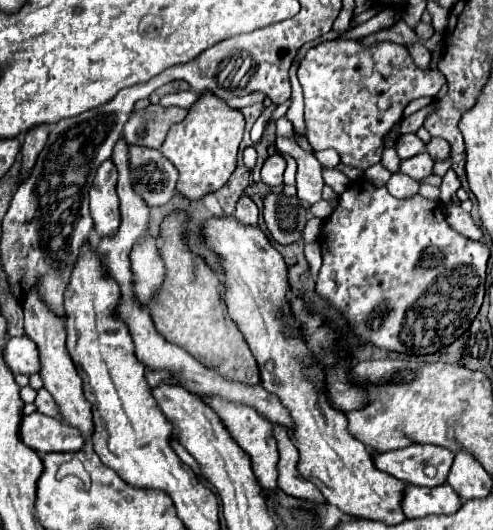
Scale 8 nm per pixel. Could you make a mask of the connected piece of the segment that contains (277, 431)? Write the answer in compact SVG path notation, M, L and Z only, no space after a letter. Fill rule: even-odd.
M274 424L274 438L276 438L276 444L278 444L278 454L280 454L280 460L278 460L278 486L290 496L306 498L306 500L312 500L312 502L324 502L324 496L320 494L320 490L296 472L298 450L290 442L288 430L284 426Z

